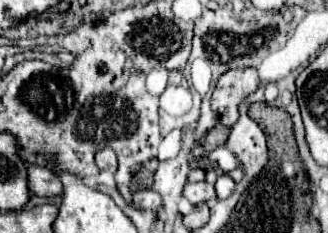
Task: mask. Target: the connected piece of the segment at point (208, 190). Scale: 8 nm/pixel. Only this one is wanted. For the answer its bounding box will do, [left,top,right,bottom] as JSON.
[184,181,216,205]

